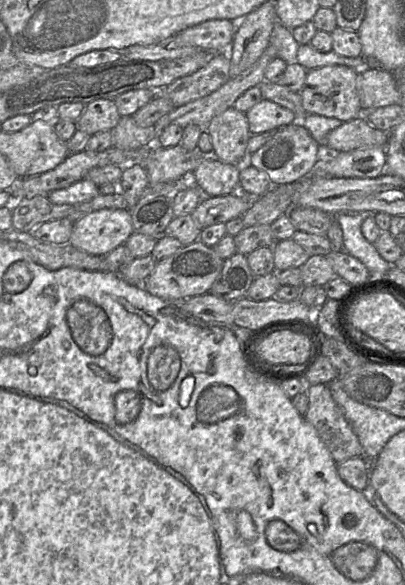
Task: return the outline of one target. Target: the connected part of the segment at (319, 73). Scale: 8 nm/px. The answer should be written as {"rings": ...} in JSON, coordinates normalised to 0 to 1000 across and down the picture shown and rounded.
{"rings":[[[822,111],[760,120],[753,144],[741,156],[746,179],[758,195],[830,202],[847,210],[896,197],[881,157],[886,125],[859,113]]]}

